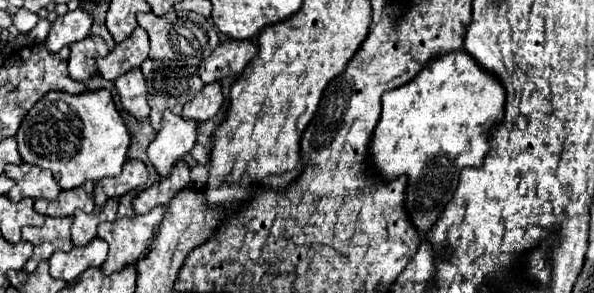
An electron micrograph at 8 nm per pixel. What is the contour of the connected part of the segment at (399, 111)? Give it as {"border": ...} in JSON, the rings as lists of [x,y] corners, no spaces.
{"border":[[[463,50],[435,56],[435,60],[431,60],[415,80],[383,94],[383,112],[371,138],[371,162],[385,180],[393,180],[401,174],[409,176],[405,208],[419,232],[427,232],[441,216],[457,188],[461,168],[479,168],[483,162],[483,156],[487,154],[487,132],[503,120],[505,98],[507,92],[503,92],[503,84],[499,84],[495,76],[487,76],[487,72],[483,72],[483,68],[479,68],[479,64],[475,64],[475,60],[471,60]]]}

